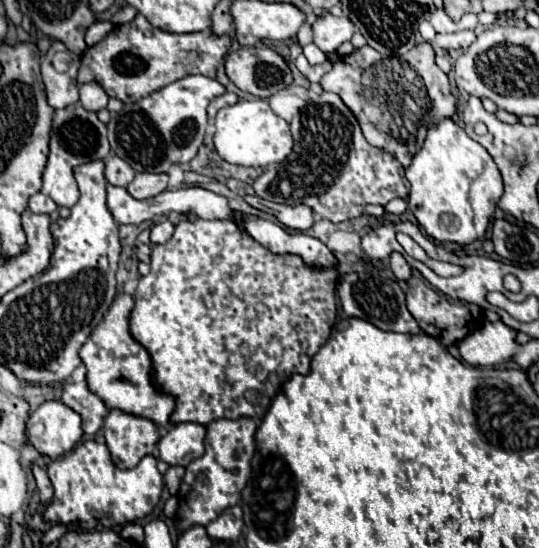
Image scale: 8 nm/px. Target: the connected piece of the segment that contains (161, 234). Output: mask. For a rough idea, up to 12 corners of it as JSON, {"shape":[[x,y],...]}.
{"shape":[[173,223],[153,225],[151,243],[167,243],[173,235]]}

